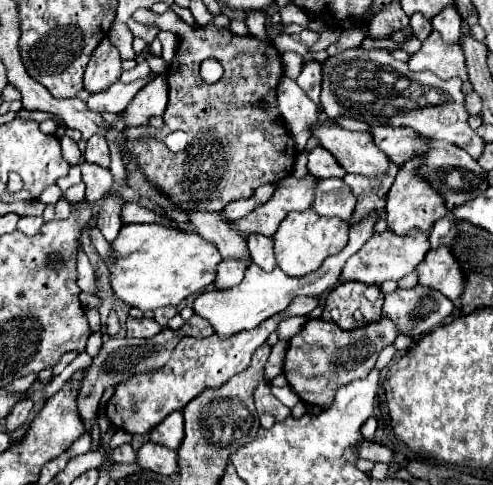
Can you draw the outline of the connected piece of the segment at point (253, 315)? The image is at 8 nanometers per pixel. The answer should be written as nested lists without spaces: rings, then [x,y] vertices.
[[[371,215],[371,217],[363,219],[361,223],[357,223],[355,227],[351,227],[347,247],[339,255],[333,255],[333,257],[325,259],[323,265],[317,271],[311,271],[311,275],[289,277],[279,267],[275,267],[271,273],[267,273],[259,265],[251,263],[251,267],[245,271],[245,279],[239,285],[235,285],[235,287],[231,287],[227,291],[209,289],[209,291],[199,293],[199,297],[193,303],[195,315],[207,319],[221,339],[229,339],[231,335],[235,335],[235,333],[239,333],[243,329],[255,329],[265,319],[269,319],[269,317],[277,315],[279,311],[283,311],[291,303],[291,299],[295,299],[299,295],[315,295],[315,297],[319,297],[321,293],[325,293],[325,291],[329,291],[329,289],[333,289],[337,285],[341,269],[347,263],[347,259],[351,255],[355,255],[367,243],[367,239],[373,235],[373,223],[375,223],[375,215]]]

